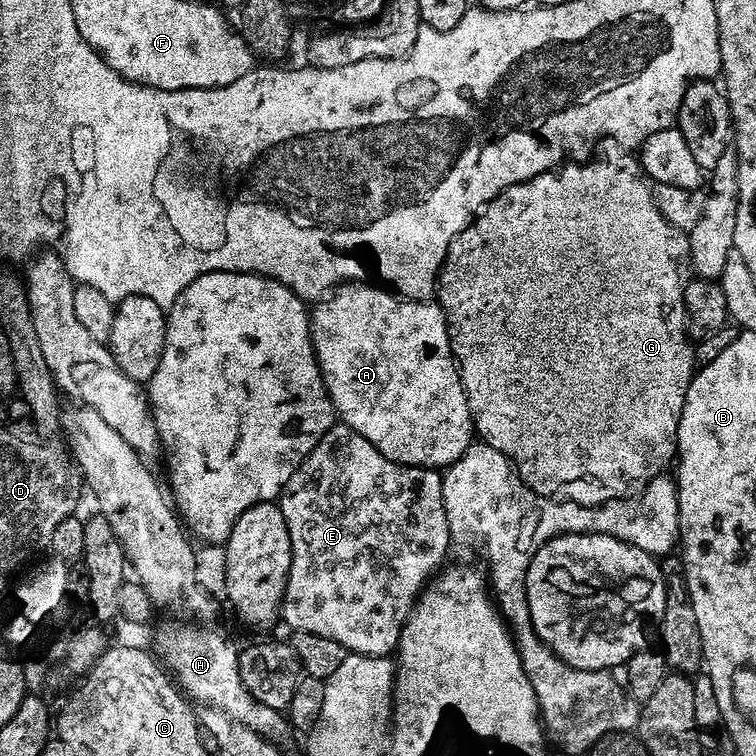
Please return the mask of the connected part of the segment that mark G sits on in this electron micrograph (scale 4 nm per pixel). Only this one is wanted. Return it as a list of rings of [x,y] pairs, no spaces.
[[[620,154],[620,155],[624,155],[624,156],[612,156],[612,157],[610,157],[610,158],[609,158],[609,160],[592,160],[592,161],[590,161],[590,162],[589,162],[589,164],[568,164],[568,163],[572,163],[572,162],[564,162],[564,163],[561,163],[561,164],[560,164],[560,165],[559,165],[559,167],[557,167],[557,168],[556,168],[556,169],[555,169],[555,170],[549,170],[549,171],[546,171],[546,172],[540,172],[540,173],[539,173],[539,174],[538,174],[538,175],[536,175],[536,176],[534,176],[534,177],[532,177],[532,178],[530,178],[530,179],[529,179],[529,180],[524,180],[524,181],[523,181],[523,182],[522,182],[522,183],[521,183],[521,184],[512,184],[512,185],[511,185],[511,186],[509,186],[509,188],[502,188],[502,189],[501,189],[501,190],[500,190],[500,193],[499,193],[499,194],[498,194],[498,195],[497,195],[497,196],[494,196],[494,197],[492,197],[492,199],[491,199],[491,200],[489,200],[489,201],[488,201],[488,203],[487,203],[487,204],[485,204],[485,205],[484,205],[484,207],[483,207],[483,208],[481,208],[481,209],[480,209],[480,211],[479,211],[479,212],[477,212],[477,213],[476,213],[476,215],[475,215],[475,216],[473,216],[473,218],[472,218],[472,221],[471,221],[471,222],[469,222],[469,223],[468,223],[468,225],[466,225],[466,226],[465,226],[465,228],[463,228],[463,229],[462,229],[462,230],[461,230],[461,232],[460,232],[460,233],[459,233],[459,234],[457,234],[457,236],[456,236],[456,237],[454,237],[454,239],[452,239],[452,241],[451,241],[451,242],[450,242],[450,246],[449,246],[449,247],[448,247],[448,253],[446,253],[446,255],[445,255],[445,256],[444,256],[444,265],[442,265],[442,267],[441,267],[441,268],[440,268],[440,271],[439,271],[439,273],[438,273],[438,279],[437,279],[437,281],[436,281],[436,290],[435,290],[435,293],[434,293],[434,296],[435,296],[435,299],[436,299],[436,300],[437,300],[437,301],[438,301],[438,303],[439,303],[439,306],[440,306],[440,309],[441,309],[441,310],[443,310],[443,312],[444,312],[444,317],[445,317],[445,318],[446,318],[446,322],[447,322],[447,323],[448,323],[448,340],[449,340],[449,341],[450,341],[450,342],[451,342],[451,343],[452,343],[452,355],[453,355],[453,357],[454,357],[454,359],[455,359],[455,361],[456,361],[456,363],[457,363],[457,365],[458,365],[458,367],[459,367],[459,369],[460,369],[460,383],[461,383],[461,384],[463,384],[463,386],[464,386],[464,393],[465,393],[465,394],[466,394],[466,398],[467,398],[467,399],[468,399],[468,405],[469,405],[469,406],[470,406],[470,414],[471,414],[471,415],[472,415],[472,426],[473,426],[473,429],[474,429],[474,432],[475,432],[475,435],[476,435],[476,436],[477,436],[477,437],[479,437],[479,439],[480,439],[480,440],[481,440],[481,441],[483,441],[483,443],[486,443],[486,444],[489,444],[489,445],[490,445],[490,446],[494,446],[494,450],[498,450],[498,451],[499,451],[499,452],[501,452],[501,454],[502,454],[502,455],[503,455],[503,456],[507,456],[507,457],[508,457],[508,459],[509,459],[509,460],[511,460],[511,461],[512,461],[512,463],[513,463],[513,465],[514,465],[514,467],[515,467],[515,470],[516,470],[516,473],[517,473],[517,474],[518,474],[518,475],[519,475],[519,476],[520,476],[520,479],[521,479],[521,480],[523,480],[523,482],[524,482],[524,485],[526,485],[526,486],[527,486],[527,488],[529,488],[529,489],[530,489],[530,490],[534,490],[534,491],[535,491],[535,492],[537,492],[537,494],[539,494],[539,495],[540,495],[540,496],[547,496],[547,497],[549,497],[549,498],[551,498],[551,499],[554,499],[554,500],[569,500],[569,501],[570,501],[570,502],[578,502],[578,503],[579,503],[579,504],[594,504],[594,505],[597,505],[597,504],[605,504],[605,503],[606,503],[606,502],[610,502],[610,501],[611,501],[611,500],[623,500],[623,499],[624,499],[624,497],[625,497],[625,496],[630,496],[630,495],[633,495],[633,494],[635,494],[635,493],[637,493],[637,492],[639,492],[639,491],[640,491],[640,489],[641,489],[641,488],[643,488],[643,487],[644,487],[644,485],[645,485],[645,484],[647,484],[647,483],[648,483],[648,481],[650,481],[650,480],[652,480],[652,479],[654,479],[654,477],[656,477],[656,476],[659,476],[659,475],[661,475],[661,473],[663,473],[663,472],[664,472],[664,471],[665,471],[665,469],[667,469],[667,468],[664,468],[664,467],[666,467],[666,466],[667,466],[667,464],[668,464],[668,467],[669,467],[669,465],[671,465],[671,464],[672,464],[672,463],[673,463],[673,460],[674,460],[674,457],[675,457],[675,454],[676,454],[676,435],[677,435],[677,434],[678,434],[678,422],[679,422],[679,421],[680,421],[680,419],[681,419],[681,418],[682,418],[682,406],[683,406],[683,405],[684,405],[684,403],[685,403],[685,402],[686,402],[686,390],[687,390],[687,389],[688,389],[688,387],[689,387],[689,386],[690,386],[690,382],[691,382],[691,381],[692,381],[692,378],[693,378],[693,375],[694,375],[694,373],[695,373],[695,372],[696,372],[696,371],[697,371],[697,368],[698,368],[698,361],[697,361],[697,359],[696,359],[696,353],[695,353],[695,351],[694,351],[694,344],[693,344],[693,341],[692,341],[692,340],[691,340],[691,339],[690,339],[690,337],[689,337],[689,335],[688,335],[688,333],[687,333],[687,331],[686,331],[686,317],[685,317],[685,315],[684,315],[684,285],[683,285],[683,283],[682,283],[682,275],[681,275],[681,276],[680,276],[680,256],[681,256],[681,260],[682,260],[682,257],[683,257],[683,256],[684,256],[684,255],[685,255],[685,252],[686,252],[686,249],[687,249],[687,246],[688,246],[688,238],[687,238],[687,235],[684,235],[684,234],[682,234],[682,232],[681,232],[681,229],[678,229],[678,228],[675,228],[675,227],[674,227],[674,225],[672,225],[672,224],[671,224],[671,223],[670,223],[670,222],[666,222],[666,218],[662,218],[662,214],[661,214],[661,213],[660,213],[660,211],[659,211],[659,210],[658,210],[658,206],[654,206],[654,198],[653,198],[653,197],[652,197],[652,190],[651,190],[651,187],[650,187],[650,184],[649,184],[649,181],[648,181],[648,180],[647,180],[647,179],[646,179],[646,177],[645,177],[645,175],[644,175],[644,170],[643,170],[643,168],[641,168],[641,167],[640,167],[640,162],[639,162],[639,159],[637,159],[637,157],[636,157],[636,156],[635,156],[635,155],[632,155],[632,154]]]

